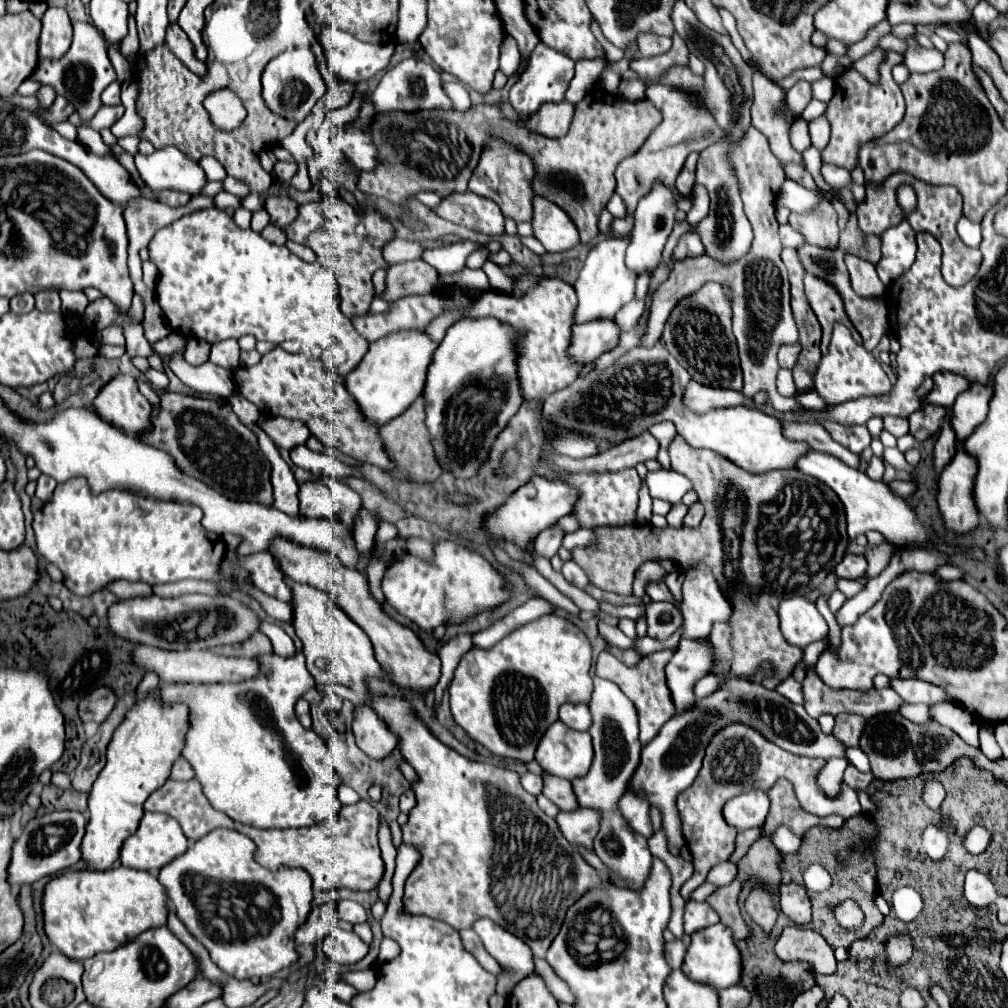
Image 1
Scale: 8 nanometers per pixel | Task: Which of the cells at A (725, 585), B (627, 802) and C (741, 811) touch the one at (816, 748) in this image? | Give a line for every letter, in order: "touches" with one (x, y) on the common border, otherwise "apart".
A: touches (767, 687)
B: touches (640, 797)
C: apart

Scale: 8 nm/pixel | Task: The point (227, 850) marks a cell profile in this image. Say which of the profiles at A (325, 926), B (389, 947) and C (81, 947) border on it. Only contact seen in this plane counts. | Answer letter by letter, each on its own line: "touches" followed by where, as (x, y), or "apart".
A: touches (301, 925)
B: apart
C: touches (164, 891)

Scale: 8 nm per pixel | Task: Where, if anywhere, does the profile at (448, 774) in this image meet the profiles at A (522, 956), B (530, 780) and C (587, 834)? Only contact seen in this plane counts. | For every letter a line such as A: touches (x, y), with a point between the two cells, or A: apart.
A: touches (505, 929)
B: touches (524, 788)
C: touches (562, 834)

